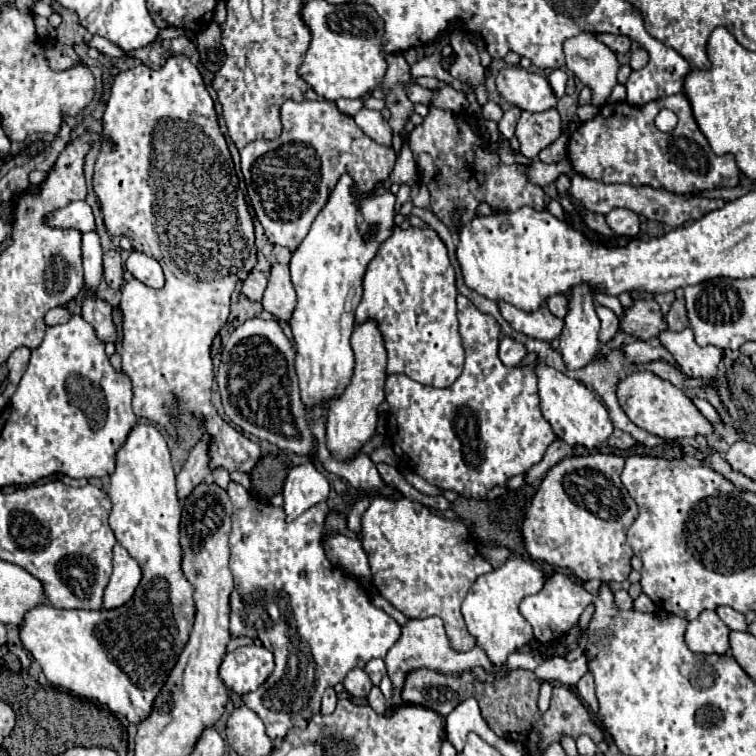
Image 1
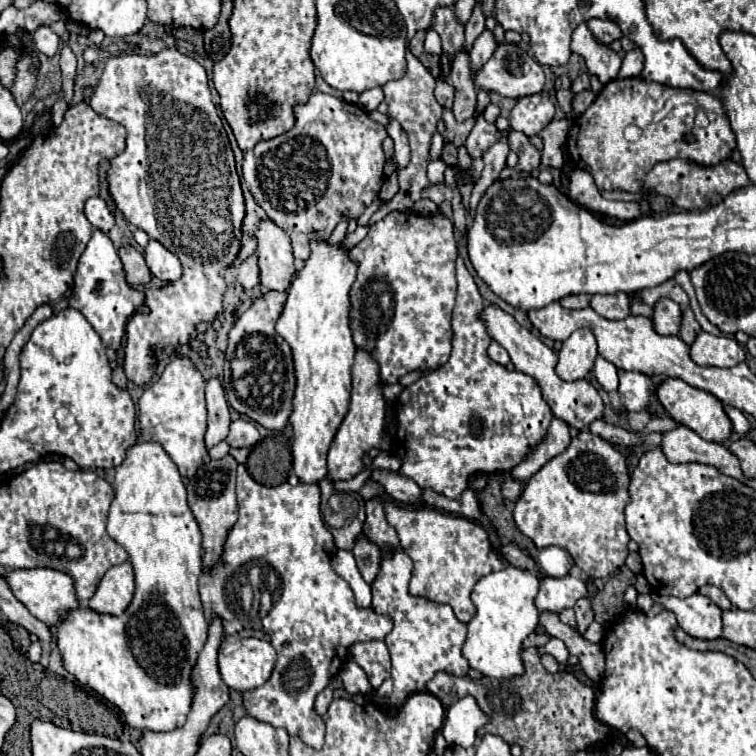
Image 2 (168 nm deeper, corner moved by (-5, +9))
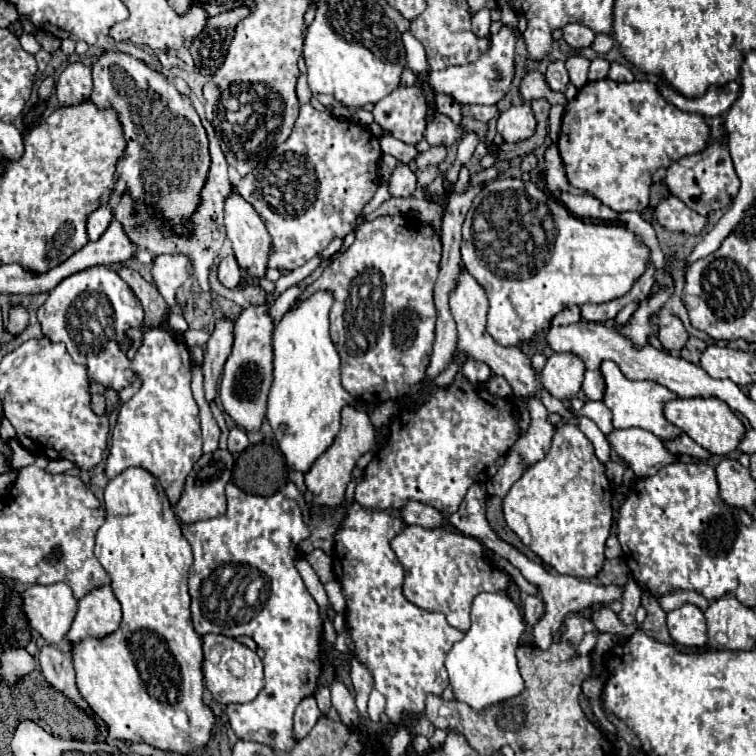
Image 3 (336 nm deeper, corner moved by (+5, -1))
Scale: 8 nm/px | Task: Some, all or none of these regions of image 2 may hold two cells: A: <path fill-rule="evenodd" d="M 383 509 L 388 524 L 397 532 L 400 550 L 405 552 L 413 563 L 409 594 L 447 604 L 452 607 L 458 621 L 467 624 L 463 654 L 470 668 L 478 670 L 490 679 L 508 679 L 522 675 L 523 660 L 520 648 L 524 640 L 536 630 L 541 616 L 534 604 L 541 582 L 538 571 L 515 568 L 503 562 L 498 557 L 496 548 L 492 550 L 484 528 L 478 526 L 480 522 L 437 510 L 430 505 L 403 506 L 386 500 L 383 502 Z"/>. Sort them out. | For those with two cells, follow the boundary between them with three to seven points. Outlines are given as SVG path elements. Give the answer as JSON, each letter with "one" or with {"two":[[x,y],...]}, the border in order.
{"A":{"two":[[508,564],[486,573],[473,586],[469,598],[474,607],[474,615],[467,623]]}}

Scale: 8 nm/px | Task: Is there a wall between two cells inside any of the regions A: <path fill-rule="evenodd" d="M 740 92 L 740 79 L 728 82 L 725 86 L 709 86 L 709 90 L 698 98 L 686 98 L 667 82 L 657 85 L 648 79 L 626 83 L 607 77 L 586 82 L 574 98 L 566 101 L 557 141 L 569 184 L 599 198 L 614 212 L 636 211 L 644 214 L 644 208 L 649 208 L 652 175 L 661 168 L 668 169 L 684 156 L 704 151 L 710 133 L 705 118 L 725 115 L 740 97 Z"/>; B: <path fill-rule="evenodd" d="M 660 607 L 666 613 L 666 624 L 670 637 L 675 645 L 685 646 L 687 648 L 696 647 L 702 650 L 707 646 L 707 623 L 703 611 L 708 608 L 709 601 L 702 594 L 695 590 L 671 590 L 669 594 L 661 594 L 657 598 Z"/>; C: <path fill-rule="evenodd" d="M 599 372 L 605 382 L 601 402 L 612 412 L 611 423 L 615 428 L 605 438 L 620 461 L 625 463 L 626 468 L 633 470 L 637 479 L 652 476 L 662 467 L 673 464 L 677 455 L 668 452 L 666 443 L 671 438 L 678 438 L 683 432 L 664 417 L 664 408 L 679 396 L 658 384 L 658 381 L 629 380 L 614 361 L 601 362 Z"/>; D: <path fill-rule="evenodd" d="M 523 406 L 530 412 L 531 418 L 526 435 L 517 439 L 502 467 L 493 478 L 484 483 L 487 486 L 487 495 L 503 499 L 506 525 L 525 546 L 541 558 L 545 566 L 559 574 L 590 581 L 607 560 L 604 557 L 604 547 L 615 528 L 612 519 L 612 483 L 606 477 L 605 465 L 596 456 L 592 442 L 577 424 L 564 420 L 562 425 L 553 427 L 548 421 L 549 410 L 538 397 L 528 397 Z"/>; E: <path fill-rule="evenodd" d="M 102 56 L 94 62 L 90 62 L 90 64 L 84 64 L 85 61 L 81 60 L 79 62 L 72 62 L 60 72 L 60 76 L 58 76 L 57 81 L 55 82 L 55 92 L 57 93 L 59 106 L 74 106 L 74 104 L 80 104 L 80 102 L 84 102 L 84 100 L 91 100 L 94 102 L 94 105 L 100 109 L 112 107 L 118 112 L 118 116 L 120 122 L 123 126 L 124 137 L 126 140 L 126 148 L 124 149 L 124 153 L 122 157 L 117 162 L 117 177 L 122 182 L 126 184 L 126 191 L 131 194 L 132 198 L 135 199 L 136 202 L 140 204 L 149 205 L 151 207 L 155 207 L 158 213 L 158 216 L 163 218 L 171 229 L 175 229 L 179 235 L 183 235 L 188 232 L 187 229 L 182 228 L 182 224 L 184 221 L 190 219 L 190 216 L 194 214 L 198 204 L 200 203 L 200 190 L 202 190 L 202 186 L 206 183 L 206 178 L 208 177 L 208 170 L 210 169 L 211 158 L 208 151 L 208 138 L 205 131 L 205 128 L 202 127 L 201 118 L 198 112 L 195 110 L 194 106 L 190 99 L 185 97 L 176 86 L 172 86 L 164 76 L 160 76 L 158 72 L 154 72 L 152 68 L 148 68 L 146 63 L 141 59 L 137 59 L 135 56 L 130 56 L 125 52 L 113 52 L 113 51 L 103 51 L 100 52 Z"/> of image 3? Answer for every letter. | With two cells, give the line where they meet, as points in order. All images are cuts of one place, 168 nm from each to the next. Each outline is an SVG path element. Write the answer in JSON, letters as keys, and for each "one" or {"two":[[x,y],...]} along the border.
{"A":{"two":[[659,85],[660,93],[679,109],[699,113],[705,117]]},"B":{"two":[[702,611],[693,603],[683,603],[667,613]]},"C":{"two":[[615,429],[629,426],[641,427],[651,431],[665,444]]},"D":{"two":[[553,427],[551,441],[545,454],[523,470],[507,490],[504,498]]},"E":{"two":[[90,64],[92,84],[89,98]]}}

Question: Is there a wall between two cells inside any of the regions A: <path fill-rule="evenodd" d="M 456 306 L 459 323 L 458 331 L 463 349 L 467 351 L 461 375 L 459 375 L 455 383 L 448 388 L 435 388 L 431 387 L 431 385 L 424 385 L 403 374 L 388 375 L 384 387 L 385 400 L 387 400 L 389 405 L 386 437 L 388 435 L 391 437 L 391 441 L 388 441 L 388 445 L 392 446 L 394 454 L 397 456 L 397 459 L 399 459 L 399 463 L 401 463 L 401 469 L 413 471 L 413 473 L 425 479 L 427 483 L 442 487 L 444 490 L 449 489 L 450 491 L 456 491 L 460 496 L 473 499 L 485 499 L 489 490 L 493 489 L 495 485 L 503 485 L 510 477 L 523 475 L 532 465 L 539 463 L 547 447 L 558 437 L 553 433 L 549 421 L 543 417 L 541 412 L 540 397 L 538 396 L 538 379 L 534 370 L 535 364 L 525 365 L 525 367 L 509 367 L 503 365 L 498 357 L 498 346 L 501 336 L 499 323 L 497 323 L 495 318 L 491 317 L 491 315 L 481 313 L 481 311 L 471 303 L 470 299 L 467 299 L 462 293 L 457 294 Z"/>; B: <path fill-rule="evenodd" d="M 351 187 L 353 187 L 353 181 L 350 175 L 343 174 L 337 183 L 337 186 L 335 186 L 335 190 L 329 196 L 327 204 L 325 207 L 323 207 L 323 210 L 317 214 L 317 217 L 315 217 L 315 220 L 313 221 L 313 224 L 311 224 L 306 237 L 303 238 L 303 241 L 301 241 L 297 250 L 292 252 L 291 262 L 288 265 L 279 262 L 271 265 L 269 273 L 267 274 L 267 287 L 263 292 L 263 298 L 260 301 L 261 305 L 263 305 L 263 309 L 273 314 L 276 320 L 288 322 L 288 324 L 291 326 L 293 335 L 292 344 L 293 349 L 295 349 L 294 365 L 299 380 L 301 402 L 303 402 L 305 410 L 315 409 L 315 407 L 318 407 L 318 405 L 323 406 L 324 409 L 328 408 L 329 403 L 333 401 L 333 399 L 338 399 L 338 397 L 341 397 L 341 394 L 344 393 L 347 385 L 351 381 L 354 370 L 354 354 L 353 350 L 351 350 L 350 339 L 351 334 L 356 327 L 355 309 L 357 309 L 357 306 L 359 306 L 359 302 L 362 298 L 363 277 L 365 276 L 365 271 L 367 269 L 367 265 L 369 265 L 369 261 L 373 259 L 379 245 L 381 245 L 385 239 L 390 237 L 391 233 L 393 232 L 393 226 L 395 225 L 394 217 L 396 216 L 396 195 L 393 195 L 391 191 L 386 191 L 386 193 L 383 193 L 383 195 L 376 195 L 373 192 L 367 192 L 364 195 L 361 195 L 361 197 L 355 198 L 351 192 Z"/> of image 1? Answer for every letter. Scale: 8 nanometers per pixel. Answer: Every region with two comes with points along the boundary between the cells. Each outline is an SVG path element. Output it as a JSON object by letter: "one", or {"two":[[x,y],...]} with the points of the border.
{"A":"one","B":{"two":[[288,264],[290,283],[296,295],[296,303],[288,321]]}}

